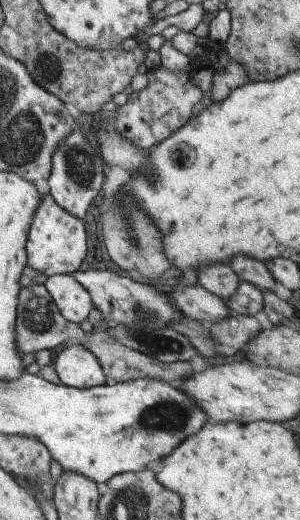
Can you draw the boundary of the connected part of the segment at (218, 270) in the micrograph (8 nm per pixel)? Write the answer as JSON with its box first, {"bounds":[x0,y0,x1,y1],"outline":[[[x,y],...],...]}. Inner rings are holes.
{"bounds":[199,263,241,300],"outline":[[[220,263],[202,268],[199,274],[199,284],[217,297],[228,300],[237,293],[241,279],[230,264]]]}

